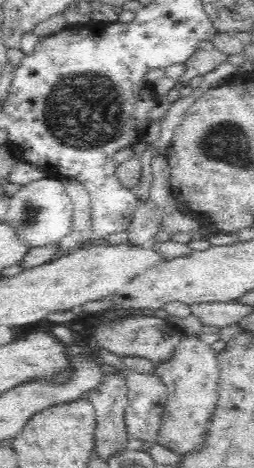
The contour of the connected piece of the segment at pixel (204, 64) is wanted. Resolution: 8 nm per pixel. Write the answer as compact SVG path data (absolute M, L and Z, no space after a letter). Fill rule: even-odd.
M211 40L203 41L196 49L194 56L184 63L184 74L176 78L178 85L188 86L192 78L200 77L214 71L219 65L227 62L228 55L221 53Z

